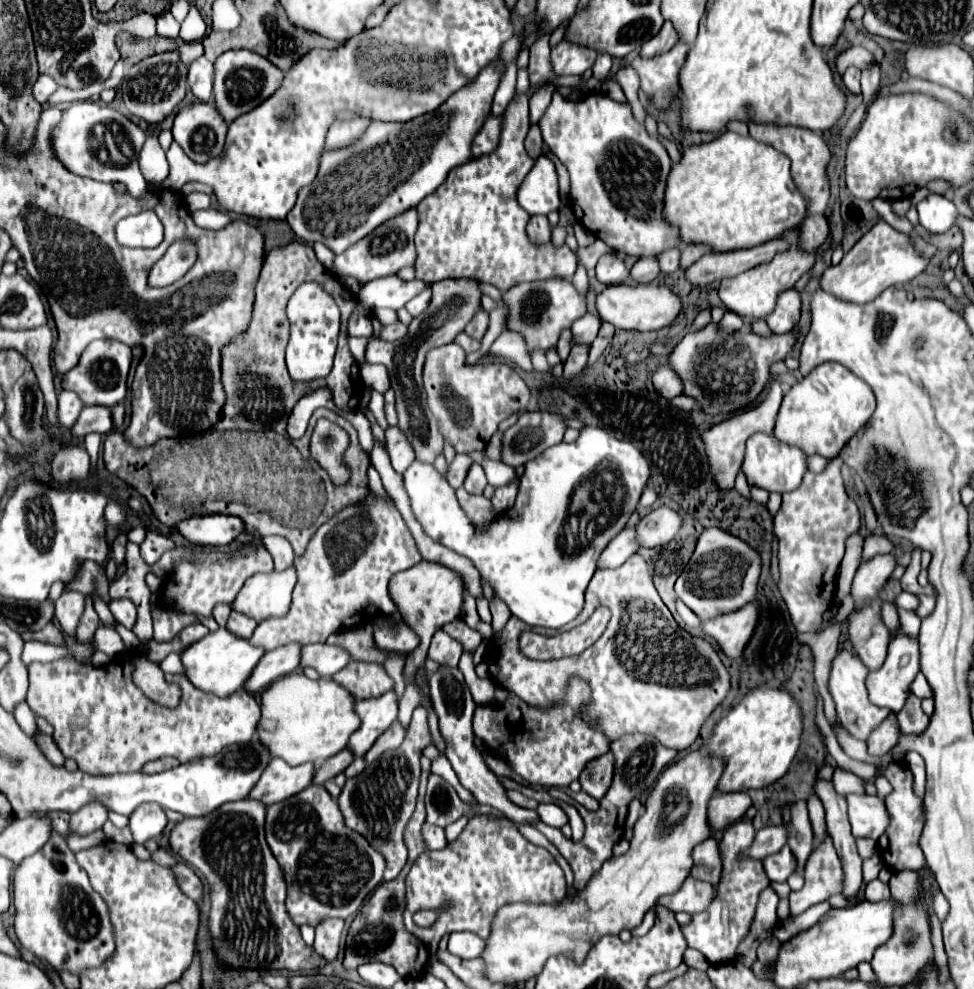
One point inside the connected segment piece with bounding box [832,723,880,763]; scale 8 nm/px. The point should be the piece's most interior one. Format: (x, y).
(854, 748)

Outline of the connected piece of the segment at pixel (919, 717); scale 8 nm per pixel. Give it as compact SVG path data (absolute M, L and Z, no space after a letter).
M908 693L908 705L904 705L904 709L896 713L896 717L900 721L900 729L904 735L922 733L930 721L928 715L920 707L920 699L914 693Z

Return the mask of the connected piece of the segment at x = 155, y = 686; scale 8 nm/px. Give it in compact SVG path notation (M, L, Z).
M140 657L140 661L136 661L136 671L132 673L132 677L150 701L162 707L176 707L180 699L180 687L166 683L164 673L156 663L148 661L146 657Z

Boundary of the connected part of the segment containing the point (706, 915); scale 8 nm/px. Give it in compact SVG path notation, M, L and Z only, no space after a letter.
M740 819L724 831L724 835L720 839L720 851L722 851L722 859L724 859L724 877L718 885L718 897L712 901L712 905L706 911L692 915L692 921L682 927L688 947L698 949L710 963L734 959L738 943L748 933L758 895L770 883L764 873L762 861L738 859L738 853L752 845L754 835L756 835L756 831L748 819Z

